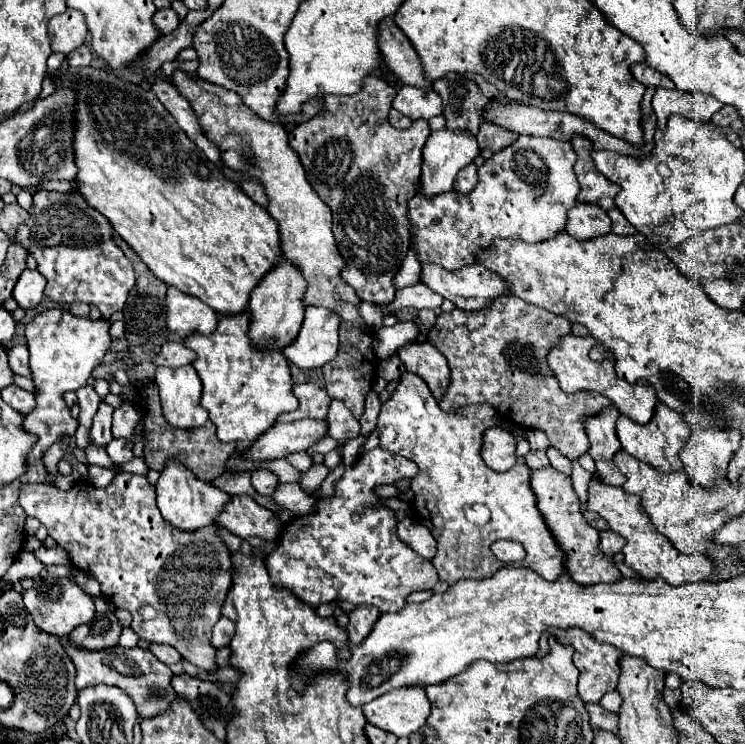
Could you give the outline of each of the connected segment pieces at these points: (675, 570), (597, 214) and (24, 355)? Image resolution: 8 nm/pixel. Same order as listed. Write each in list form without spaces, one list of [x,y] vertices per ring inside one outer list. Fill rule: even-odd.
[[[592,480],[590,488],[588,488],[588,502],[586,502],[588,510],[600,514],[612,532],[622,534],[626,538],[626,546],[622,548],[624,552],[624,562],[634,568],[644,580],[654,580],[654,578],[664,578],[666,582],[680,586],[686,582],[702,582],[706,580],[714,566],[710,560],[706,560],[704,556],[686,556],[680,554],[650,522],[648,514],[642,510],[642,502],[638,496],[632,494],[624,494],[622,488],[614,488],[614,486],[600,486],[600,482]]]
[[[578,202],[568,212],[566,232],[576,240],[592,240],[592,238],[608,234],[610,226],[612,226],[612,222],[610,222],[608,214],[600,210],[600,206]]]
[[[12,346],[12,348],[8,350],[10,368],[12,368],[12,372],[18,374],[18,376],[30,378],[32,372],[30,372],[30,366],[28,366],[28,358],[30,358],[30,354],[28,354],[28,348],[26,348],[26,346]]]

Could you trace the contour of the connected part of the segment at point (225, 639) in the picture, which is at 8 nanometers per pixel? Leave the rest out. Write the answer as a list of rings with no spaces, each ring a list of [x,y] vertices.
[[[220,618],[212,632],[212,646],[216,646],[216,648],[228,646],[232,640],[232,634],[234,634],[234,626],[226,618]]]

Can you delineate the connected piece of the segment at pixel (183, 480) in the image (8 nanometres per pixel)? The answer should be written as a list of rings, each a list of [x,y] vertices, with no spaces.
[[[168,462],[168,466],[164,468],[156,484],[156,492],[158,492],[158,508],[162,512],[162,518],[170,526],[182,532],[196,532],[208,524],[214,524],[218,514],[224,510],[226,502],[230,502],[232,498],[214,484],[196,480],[192,474],[188,474],[188,470],[184,470],[184,466],[176,466],[176,462]]]

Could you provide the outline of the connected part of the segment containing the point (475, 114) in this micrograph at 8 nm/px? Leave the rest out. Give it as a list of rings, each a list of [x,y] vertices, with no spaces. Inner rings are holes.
[[[448,74],[440,82],[434,82],[434,92],[444,102],[446,130],[468,130],[476,134],[484,122],[484,108],[490,102],[472,80],[460,74]]]

